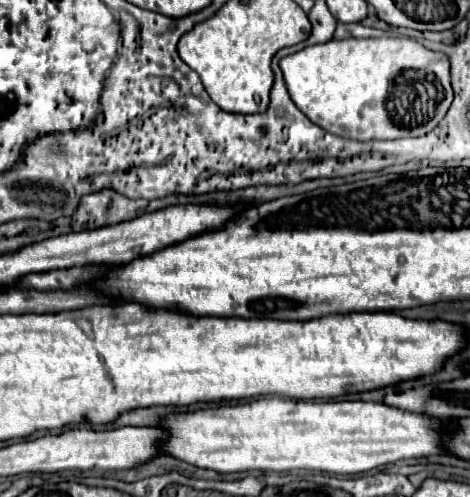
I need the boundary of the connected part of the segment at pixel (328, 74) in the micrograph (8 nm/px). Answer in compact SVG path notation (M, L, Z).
M410 38L330 40L282 58L280 68L294 104L324 130L350 140L396 140L424 136L438 126L454 100L448 56L428 50Z

